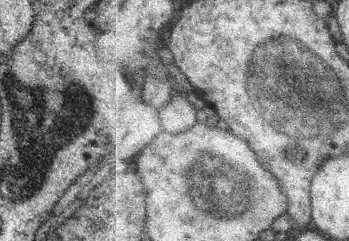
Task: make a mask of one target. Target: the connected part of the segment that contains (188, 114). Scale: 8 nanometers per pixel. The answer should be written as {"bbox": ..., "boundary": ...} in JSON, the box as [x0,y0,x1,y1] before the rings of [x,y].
{"bbox":[160,94,198,133],"boundary":[[[187,94],[173,97],[168,106],[160,109],[162,127],[166,132],[184,133],[198,124],[198,109],[188,100]]]}

